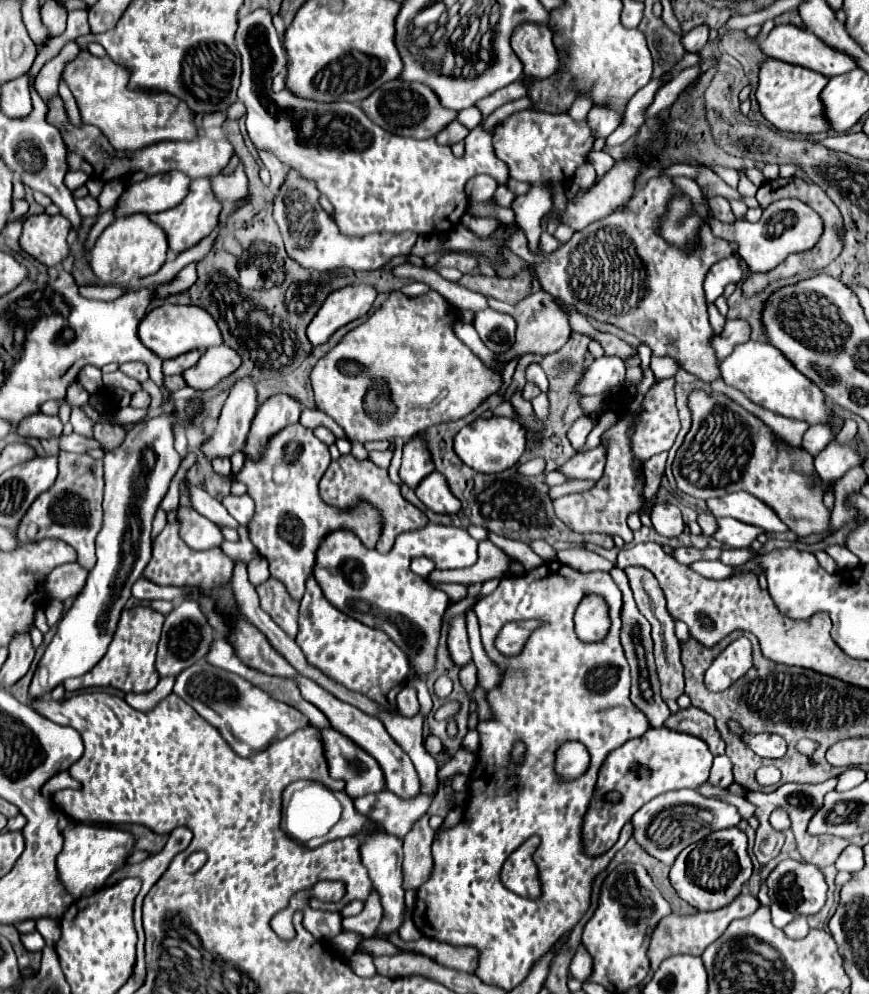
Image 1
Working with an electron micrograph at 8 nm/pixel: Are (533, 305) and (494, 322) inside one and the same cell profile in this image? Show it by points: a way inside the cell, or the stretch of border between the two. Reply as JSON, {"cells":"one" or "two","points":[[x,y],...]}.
{"cells":"two","points":[[490,308],[493,308],[495,311],[501,313],[509,314],[516,321],[515,344],[512,346],[511,350],[508,350],[507,354],[498,354]]}

